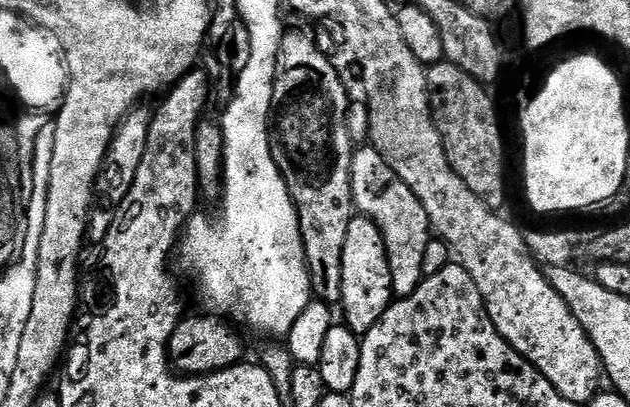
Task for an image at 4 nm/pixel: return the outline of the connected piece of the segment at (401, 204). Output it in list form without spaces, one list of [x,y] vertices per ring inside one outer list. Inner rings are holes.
[[[372,145],[354,149],[353,163],[350,164],[350,184],[353,205],[358,215],[377,223],[385,241],[385,251],[389,257],[393,292],[397,298],[405,298],[423,281],[423,252],[431,240],[429,217],[419,204],[415,192],[395,176],[389,164],[379,156]]]

